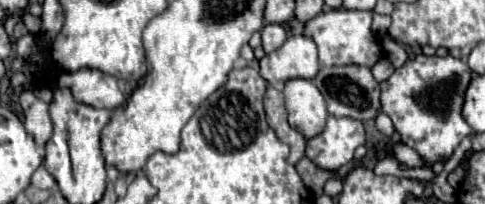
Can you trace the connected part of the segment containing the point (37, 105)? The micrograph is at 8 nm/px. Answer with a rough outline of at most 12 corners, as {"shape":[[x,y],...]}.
{"shape":[[32,90],[20,94],[24,126],[40,154],[52,136],[48,104]]}

